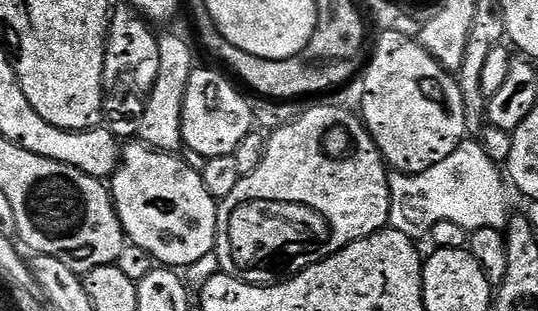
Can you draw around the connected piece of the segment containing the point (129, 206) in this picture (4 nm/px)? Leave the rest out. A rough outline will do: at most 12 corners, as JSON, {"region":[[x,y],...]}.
{"region":[[125,145],[111,178],[154,262],[217,248],[218,198],[177,153]]}

